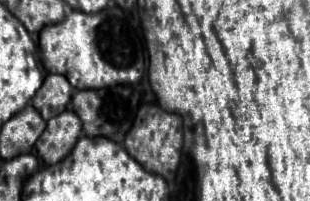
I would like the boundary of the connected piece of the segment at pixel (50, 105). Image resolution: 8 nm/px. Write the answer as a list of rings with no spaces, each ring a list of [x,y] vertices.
[[[47,75],[41,89],[33,97],[33,107],[47,121],[53,115],[59,115],[61,111],[67,109],[71,95],[73,95],[73,87],[63,75]]]

